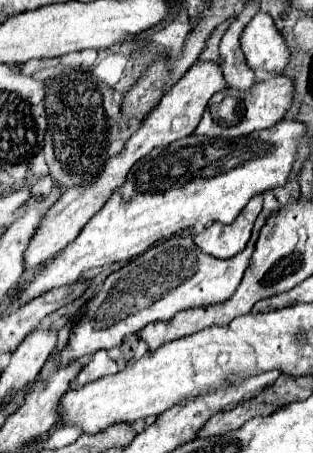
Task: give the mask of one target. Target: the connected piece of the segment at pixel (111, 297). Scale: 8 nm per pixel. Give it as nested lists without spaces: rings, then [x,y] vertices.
[[[269,206],[263,208],[253,226],[249,246],[229,260],[219,260],[211,254],[205,254],[193,242],[191,234],[181,234],[157,246],[151,246],[145,254],[129,260],[121,270],[109,274],[99,294],[89,300],[89,308],[81,316],[81,322],[73,326],[73,332],[69,336],[69,350],[61,354],[61,364],[71,362],[73,358],[95,354],[97,350],[119,346],[125,334],[135,334],[151,322],[169,322],[183,310],[215,306],[229,300],[237,292],[237,286],[249,268],[259,230],[273,212],[275,210]]]

